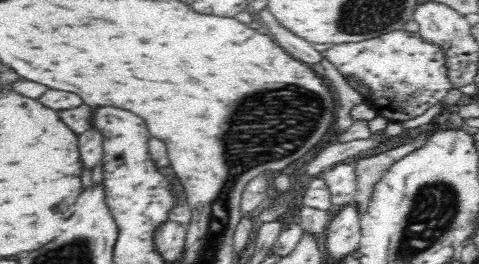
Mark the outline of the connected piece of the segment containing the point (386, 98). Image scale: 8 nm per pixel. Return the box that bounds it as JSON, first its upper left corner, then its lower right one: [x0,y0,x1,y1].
[321,29,454,122]

